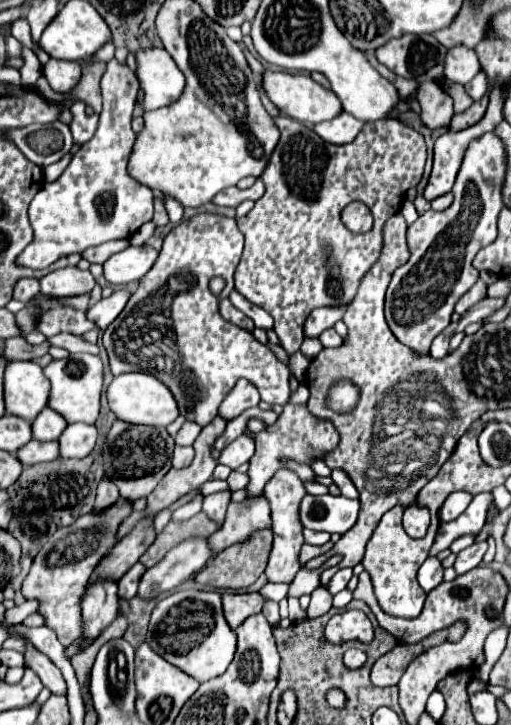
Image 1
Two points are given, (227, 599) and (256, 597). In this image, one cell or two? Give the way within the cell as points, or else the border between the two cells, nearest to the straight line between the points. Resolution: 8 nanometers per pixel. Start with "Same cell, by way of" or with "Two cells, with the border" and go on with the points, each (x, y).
Same cell, by way of (244, 606)

